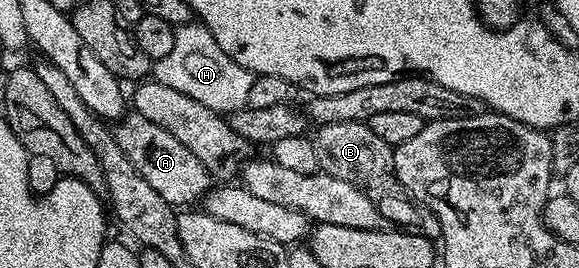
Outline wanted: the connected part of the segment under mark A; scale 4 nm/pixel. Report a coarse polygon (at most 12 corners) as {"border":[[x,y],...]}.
{"border":[[130,112],[112,126],[131,167],[169,205],[209,192],[207,167]]}

